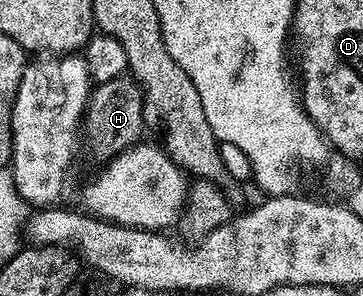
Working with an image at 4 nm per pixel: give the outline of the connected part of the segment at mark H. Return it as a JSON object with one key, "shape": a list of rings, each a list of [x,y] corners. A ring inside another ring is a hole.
{"shape":[[[124,73],[109,81],[98,84],[87,98],[87,107],[83,111],[81,139],[85,151],[95,159],[114,160],[122,151],[128,151],[144,138],[143,127],[143,91],[138,81]]]}

